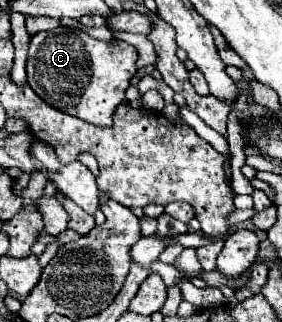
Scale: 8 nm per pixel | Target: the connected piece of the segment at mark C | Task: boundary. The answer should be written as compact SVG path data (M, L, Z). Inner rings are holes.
M56 27L36 33L30 41L26 73L28 85L48 105L98 127L110 127L116 107L124 101L130 79L136 75L138 53L124 41L104 43L80 29Z

